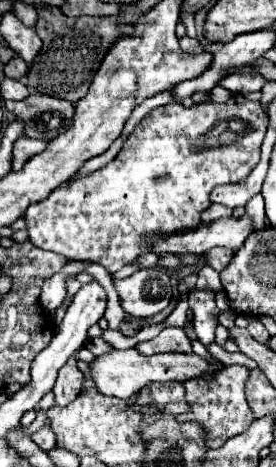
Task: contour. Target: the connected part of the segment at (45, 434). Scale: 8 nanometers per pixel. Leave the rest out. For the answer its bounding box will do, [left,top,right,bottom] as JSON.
[32,427,56,451]

